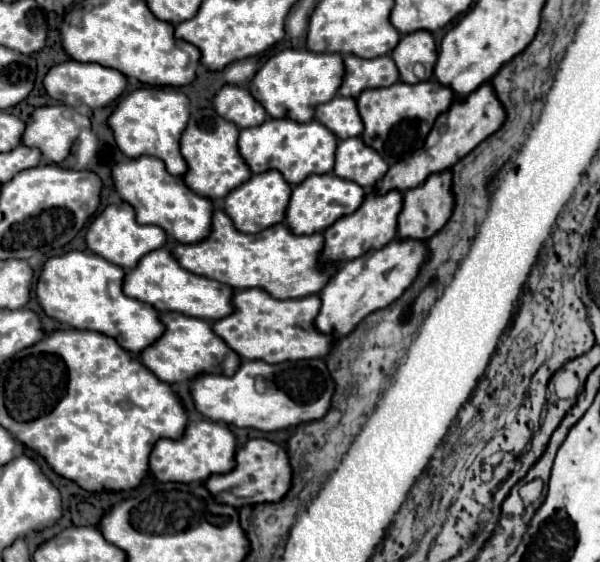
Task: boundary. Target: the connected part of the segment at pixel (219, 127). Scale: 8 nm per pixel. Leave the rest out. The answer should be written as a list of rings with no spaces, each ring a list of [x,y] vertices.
[[[198,109],[192,113],[180,141],[182,157],[188,163],[188,173],[184,175],[184,181],[192,191],[208,199],[224,199],[232,189],[240,187],[252,177],[248,163],[238,151],[238,133],[240,129],[232,121],[220,117],[214,109]]]

